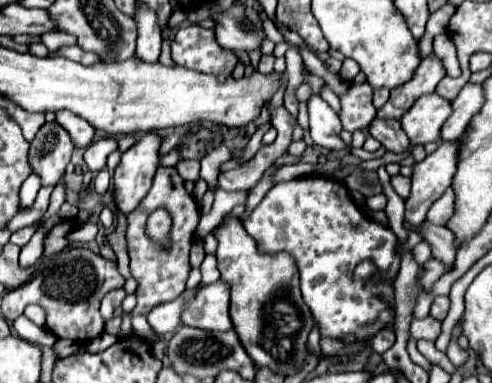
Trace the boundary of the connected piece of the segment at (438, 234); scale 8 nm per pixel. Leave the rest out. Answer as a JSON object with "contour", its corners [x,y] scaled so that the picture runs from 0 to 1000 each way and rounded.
{"contour":[[[862,574],[858,590],[833,590],[829,580],[821,580],[821,595],[829,606],[850,606],[858,616],[858,627],[874,637],[882,674],[898,679],[902,689],[923,689],[923,674],[927,674],[923,611],[907,590],[886,590],[878,580]]]}

